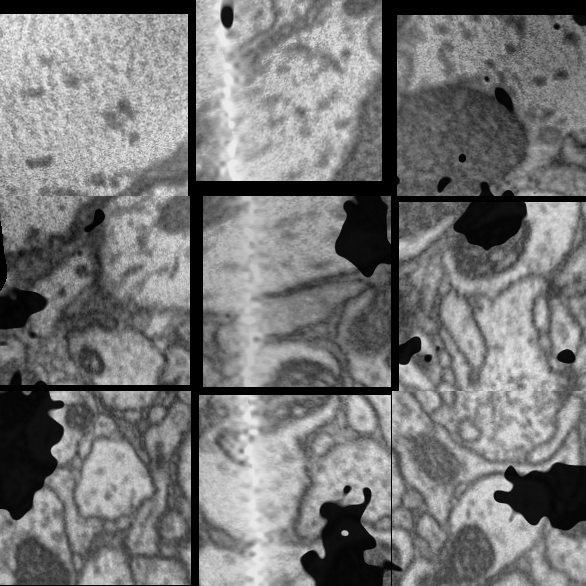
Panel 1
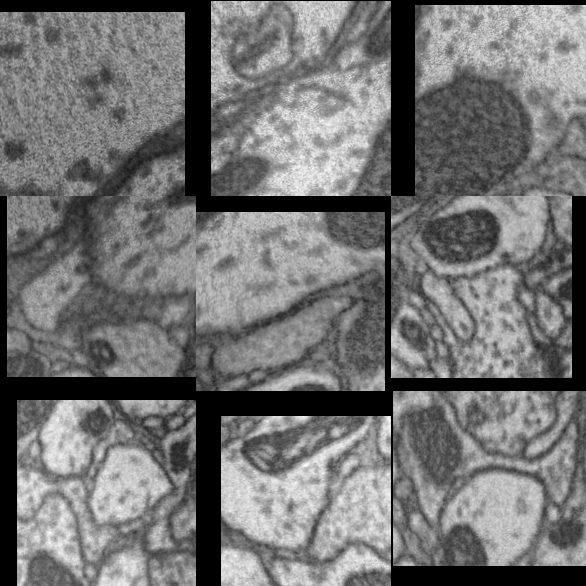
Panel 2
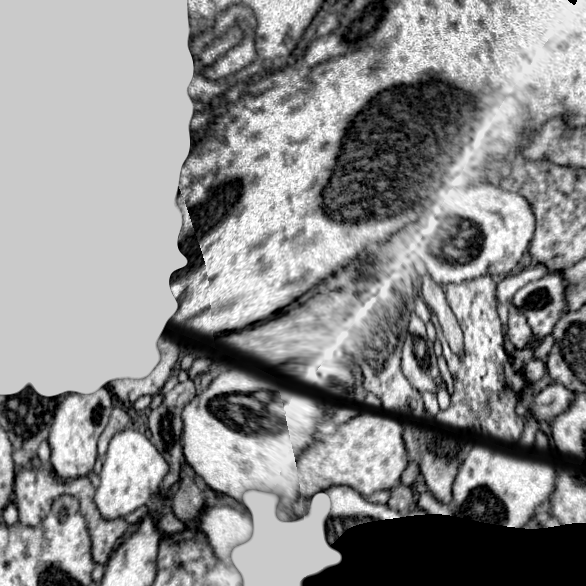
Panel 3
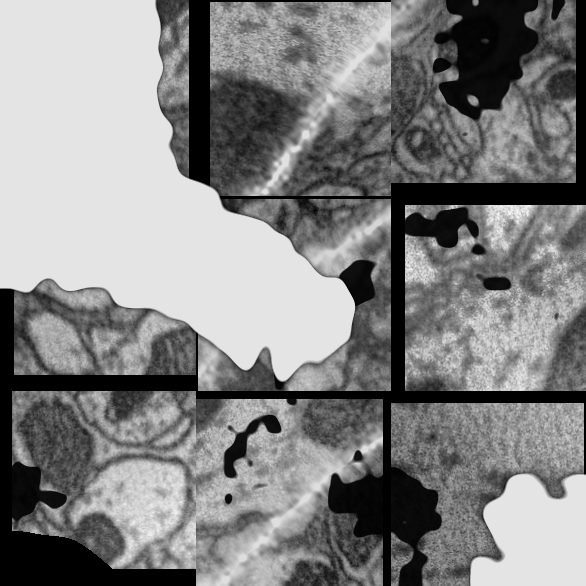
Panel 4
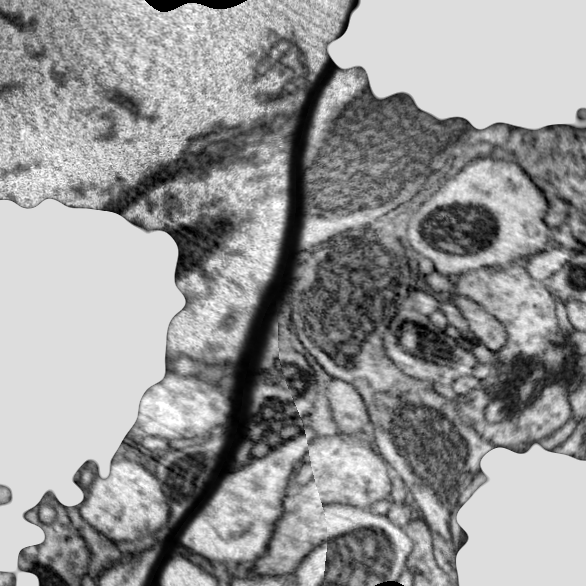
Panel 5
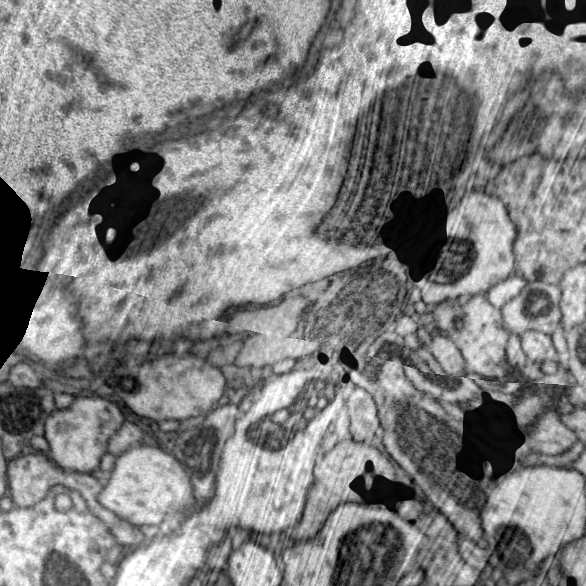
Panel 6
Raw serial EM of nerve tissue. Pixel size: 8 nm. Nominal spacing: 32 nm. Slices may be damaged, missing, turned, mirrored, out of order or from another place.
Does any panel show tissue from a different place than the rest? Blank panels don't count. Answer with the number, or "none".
none

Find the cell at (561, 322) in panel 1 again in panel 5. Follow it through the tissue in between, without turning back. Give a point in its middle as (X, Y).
(583, 317)

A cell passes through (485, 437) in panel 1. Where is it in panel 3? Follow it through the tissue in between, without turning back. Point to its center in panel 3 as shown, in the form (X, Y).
(484, 389)

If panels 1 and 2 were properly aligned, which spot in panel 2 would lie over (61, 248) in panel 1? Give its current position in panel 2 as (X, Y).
(56, 249)

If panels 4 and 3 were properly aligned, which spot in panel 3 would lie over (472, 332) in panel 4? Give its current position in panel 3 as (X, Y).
(257, 132)

